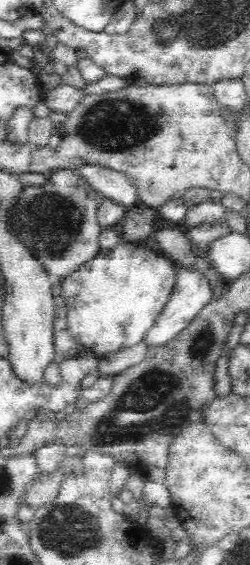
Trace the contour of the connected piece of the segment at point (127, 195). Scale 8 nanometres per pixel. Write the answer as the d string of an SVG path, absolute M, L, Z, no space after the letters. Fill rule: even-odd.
M100 165L77 167L82 179L106 199L113 200L127 208L139 205L138 191L130 177Z

